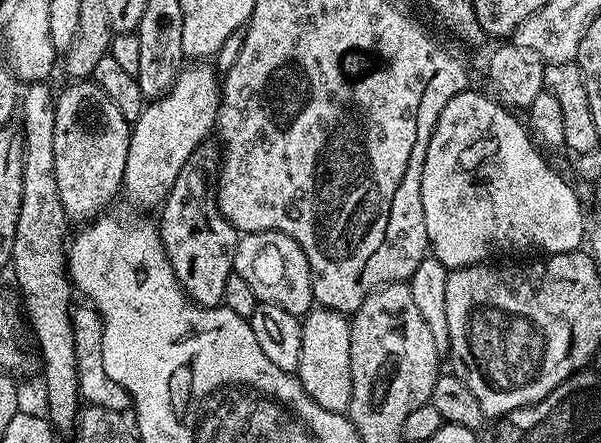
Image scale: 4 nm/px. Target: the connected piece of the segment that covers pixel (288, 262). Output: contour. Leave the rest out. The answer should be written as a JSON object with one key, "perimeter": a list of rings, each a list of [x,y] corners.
{"perimeter":[[[248,232],[239,239],[234,255],[234,270],[244,278],[256,294],[258,301],[275,304],[280,310],[299,318],[315,307],[312,294],[312,270],[304,250],[283,232]]]}

